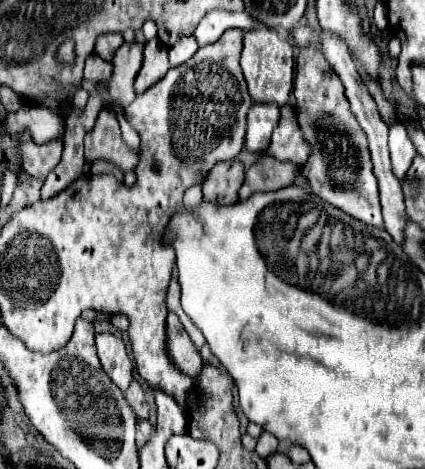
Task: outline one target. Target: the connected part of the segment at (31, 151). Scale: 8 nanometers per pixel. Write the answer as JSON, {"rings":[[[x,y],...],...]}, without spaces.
{"rings":[[[28,129],[22,133],[22,145],[20,145],[20,155],[22,155],[22,169],[26,169],[28,175],[46,179],[46,175],[60,163],[60,155],[64,149],[64,141],[52,139],[44,145],[36,145],[32,137],[26,139]]]}

